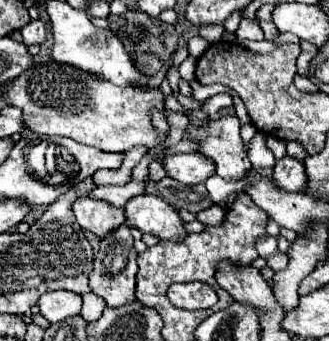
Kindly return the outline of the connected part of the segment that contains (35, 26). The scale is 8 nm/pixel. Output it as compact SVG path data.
M35 19L29 25L25 25L25 29L21 29L21 35L23 35L23 43L27 47L29 45L43 45L45 39L47 39L45 23L41 19Z

